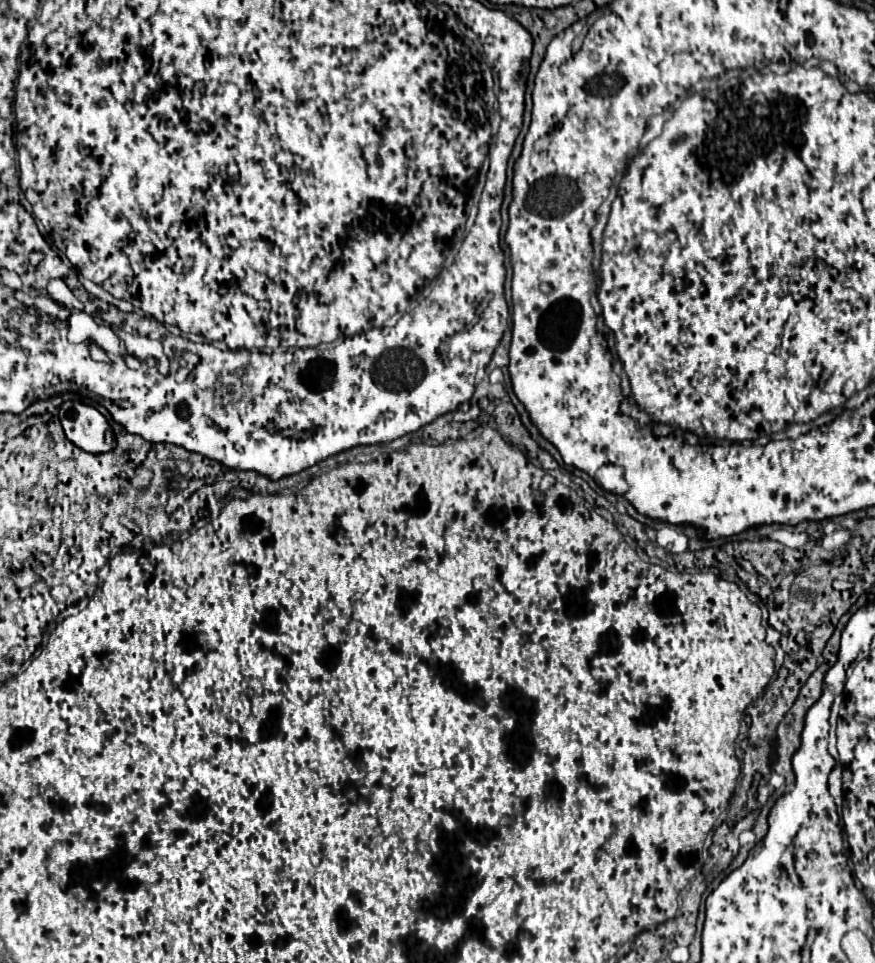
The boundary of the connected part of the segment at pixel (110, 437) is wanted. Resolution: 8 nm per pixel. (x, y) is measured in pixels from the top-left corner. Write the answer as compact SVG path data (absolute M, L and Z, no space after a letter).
M64 402L60 406L60 422L70 442L90 454L104 454L114 450L116 436L96 408L82 402Z

